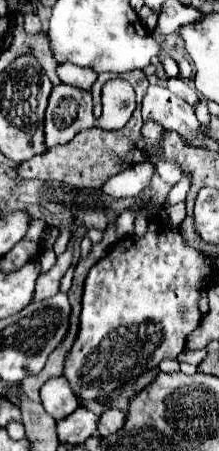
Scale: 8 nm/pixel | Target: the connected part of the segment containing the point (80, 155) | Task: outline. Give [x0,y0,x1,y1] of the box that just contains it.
[17,117,151,189]

